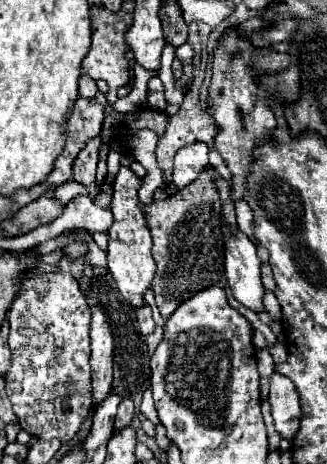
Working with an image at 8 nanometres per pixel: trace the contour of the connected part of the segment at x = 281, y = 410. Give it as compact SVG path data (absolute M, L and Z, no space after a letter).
M276 371L270 375L270 403L272 403L272 417L278 433L284 439L292 439L298 431L302 417L300 397L294 383Z

